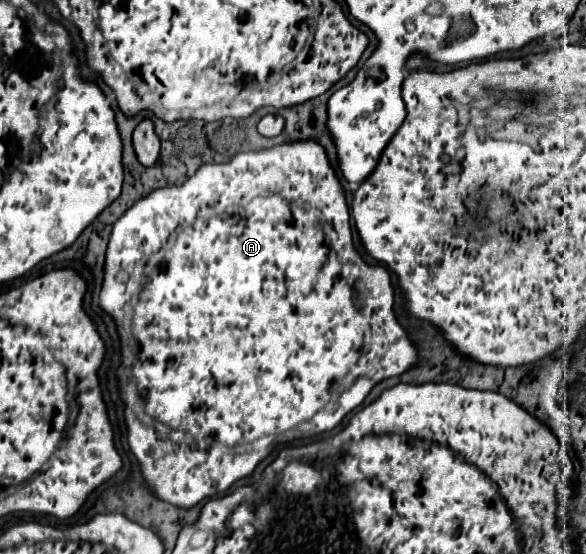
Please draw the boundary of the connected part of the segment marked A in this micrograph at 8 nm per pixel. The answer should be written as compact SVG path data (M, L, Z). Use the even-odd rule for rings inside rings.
M312 140L284 144L284 146L276 146L276 148L260 150L260 152L242 152L242 154L234 156L228 164L204 164L196 172L196 176L188 178L182 186L160 188L160 190L150 192L148 198L138 200L114 224L112 234L110 234L108 252L106 252L106 274L104 274L100 304L119 327L120 317L125 316L124 308L126 308L126 302L134 296L132 290L140 290L138 292L138 304L134 308L132 334L142 344L142 358L132 368L132 378L138 382L138 392L142 394L142 398L146 402L148 414L154 420L158 420L158 422L162 422L168 428L178 432L178 434L166 434L166 432L160 430L160 424L154 424L154 426L142 426L144 430L140 434L134 434L134 442L138 442L138 444L132 444L132 448L140 448L140 450L132 450L132 452L138 458L138 462L142 466L142 474L144 474L144 478L146 478L146 482L152 488L156 498L166 500L166 502L170 502L174 506L190 508L190 506L196 506L200 500L204 500L208 496L214 496L218 492L226 492L234 484L234 480L252 474L256 464L270 454L274 444L286 440L286 434L290 434L288 432L290 428L298 426L300 422L314 422L314 426L306 426L304 424L298 430L302 434L304 432L312 434L316 430L318 432L332 430L334 426L338 426L342 422L342 418L350 410L360 406L360 402L366 398L366 394L372 390L372 386L376 382L380 382L382 378L398 376L398 374L406 372L410 366L416 364L416 360L418 360L416 348L408 340L404 328L398 324L398 320L394 316L394 310L392 310L392 304L394 304L394 296L392 294L394 292L392 292L388 270L384 266L366 266L366 270L360 272L360 288L356 284L350 284L350 280L344 278L344 268L340 264L340 258L338 258L338 254L334 252L334 248L330 244L334 238L352 238L350 222L348 222L348 206L346 206L346 198L344 198L342 186L340 186L332 166L328 164L324 148L320 144L316 144L316 142L312 142ZM182 222L190 222L190 228L186 228L178 236L178 240L176 240L176 244L172 248L172 254L170 254L170 262L168 262L170 266L166 266L166 270L162 274L152 274L146 280L146 264L148 264L148 260L170 240L170 236L174 234L174 230ZM334 392L336 392L336 408L332 408L332 400L330 400ZM192 428L200 430L200 432L196 432L196 434L200 434L198 436L202 440L200 444L194 444L192 438L186 436L188 430L192 430Z

